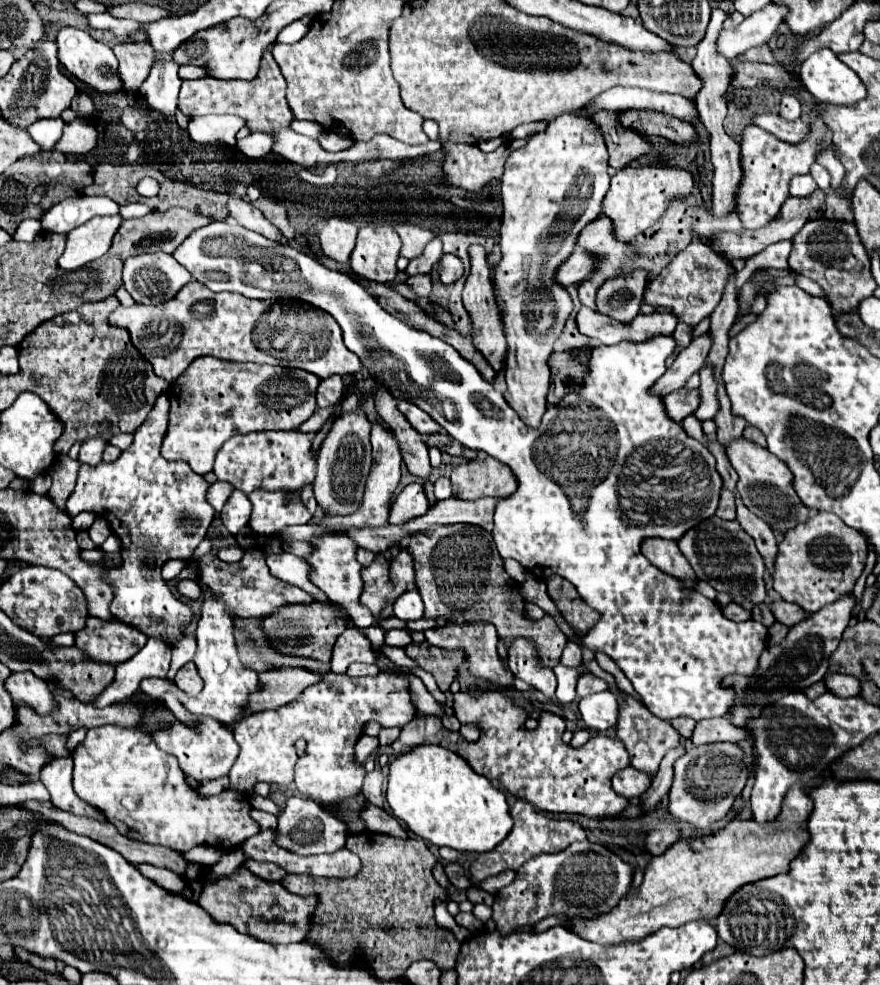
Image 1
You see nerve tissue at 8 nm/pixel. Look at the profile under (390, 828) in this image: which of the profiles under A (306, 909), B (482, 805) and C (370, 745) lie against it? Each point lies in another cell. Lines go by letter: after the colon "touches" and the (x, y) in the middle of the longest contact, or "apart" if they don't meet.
A: apart
B: touches (403, 824)
C: apart

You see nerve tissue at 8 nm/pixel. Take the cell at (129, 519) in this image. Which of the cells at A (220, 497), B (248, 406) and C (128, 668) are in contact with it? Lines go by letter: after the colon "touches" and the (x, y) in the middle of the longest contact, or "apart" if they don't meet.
A: touches (208, 501)
B: touches (164, 436)
C: touches (159, 640)

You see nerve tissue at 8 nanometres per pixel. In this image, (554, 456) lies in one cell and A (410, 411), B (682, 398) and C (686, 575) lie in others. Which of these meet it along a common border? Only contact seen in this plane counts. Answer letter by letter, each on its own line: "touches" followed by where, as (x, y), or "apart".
A: touches (425, 412)
B: touches (667, 415)
C: touches (656, 565)

